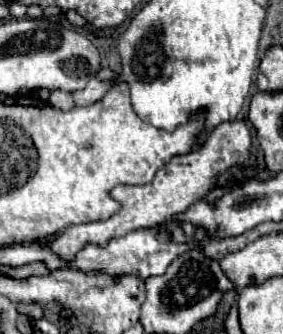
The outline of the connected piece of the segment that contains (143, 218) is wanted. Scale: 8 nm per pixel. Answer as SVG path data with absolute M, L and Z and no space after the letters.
M243 120L233 122L221 122L217 128L213 128L207 138L203 140L201 148L195 152L189 152L185 156L173 156L169 164L165 164L153 178L153 182L145 186L117 186L111 190L111 196L119 200L123 206L117 214L113 214L107 220L101 222L87 222L65 228L59 236L55 236L51 248L65 260L71 260L83 244L107 244L111 238L125 236L127 232L141 230L141 228L153 228L159 222L183 212L183 208L189 208L195 200L201 200L211 192L215 186L215 180L221 172L229 170L235 164L243 164L249 158L251 148L251 134Z

